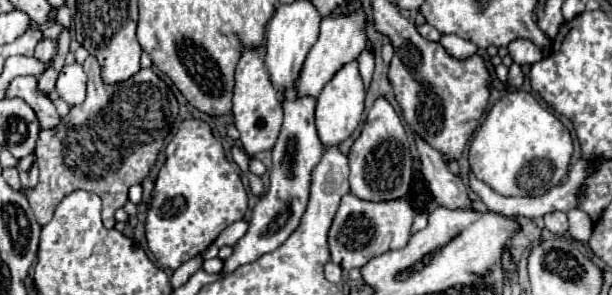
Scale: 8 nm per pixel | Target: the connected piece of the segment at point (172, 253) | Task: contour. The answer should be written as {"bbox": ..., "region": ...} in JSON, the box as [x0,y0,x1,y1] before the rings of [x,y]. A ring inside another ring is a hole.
{"bbox":[146,119,246,269],"region":[[[184,119],[178,127],[178,133],[166,147],[166,161],[158,171],[146,217],[146,241],[156,263],[160,267],[178,269],[188,259],[202,255],[222,233],[222,229],[242,219],[244,213],[246,213],[246,189],[240,181],[238,171],[226,159],[222,143],[212,135],[212,129],[206,121]]]}

